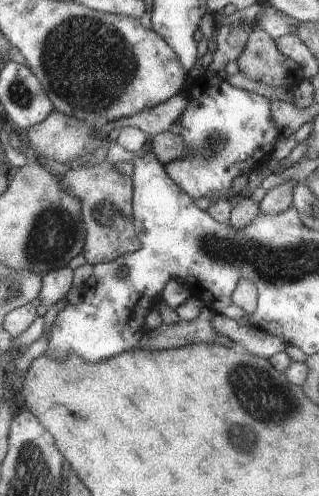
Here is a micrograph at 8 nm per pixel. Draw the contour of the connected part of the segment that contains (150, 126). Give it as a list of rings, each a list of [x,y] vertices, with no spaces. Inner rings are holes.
[[[182,91],[149,110],[142,110],[132,117],[116,121],[115,125],[123,129],[132,126],[152,137],[162,132],[168,132],[172,123],[178,121],[178,118],[184,113],[189,100],[187,94]]]

